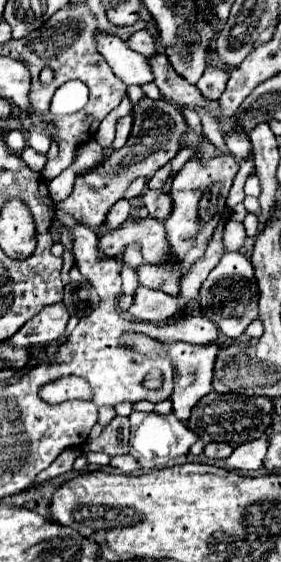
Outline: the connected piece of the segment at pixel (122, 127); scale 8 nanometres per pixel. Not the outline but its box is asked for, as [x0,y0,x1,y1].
[113,116,133,148]

